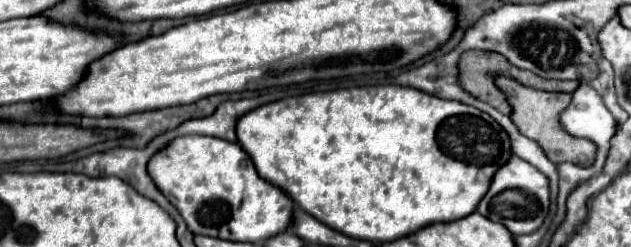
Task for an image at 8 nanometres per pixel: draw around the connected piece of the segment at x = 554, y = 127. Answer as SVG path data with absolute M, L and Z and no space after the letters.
M496 77L496 87L506 95L506 101L512 105L512 115L510 119L514 121L514 125L518 127L518 131L522 135L526 135L528 139L536 141L546 157L552 161L552 163L562 163L562 161L570 161L574 165L580 165L580 167L588 167L594 163L594 155L596 155L596 145L588 139L578 139L578 137L572 137L568 135L562 127L560 127L560 121L558 121L558 115L562 109L568 107L568 99L570 99L570 93L548 93L548 91L536 91L536 89L528 89L524 85L520 85L518 81L514 79L508 79L508 77Z

